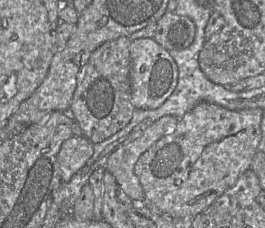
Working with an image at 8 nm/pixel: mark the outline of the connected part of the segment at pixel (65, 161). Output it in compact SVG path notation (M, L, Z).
M72 136L66 140L58 153L58 164L63 183L71 180L94 153L94 144L84 136Z

